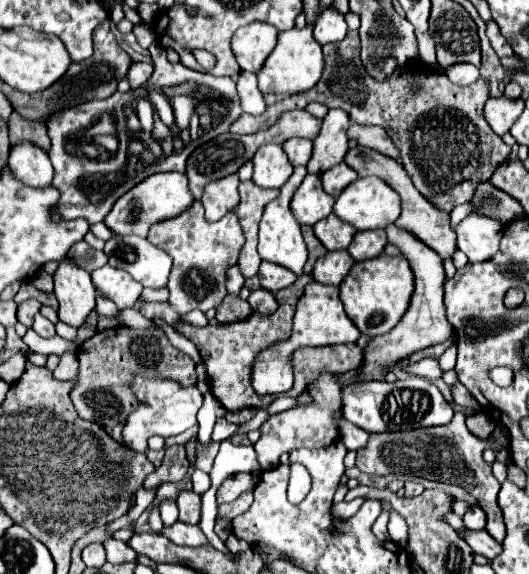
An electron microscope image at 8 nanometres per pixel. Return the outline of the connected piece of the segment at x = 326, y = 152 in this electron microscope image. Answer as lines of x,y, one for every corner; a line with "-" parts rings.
341,108
329,110
323,118
323,128
315,138
313,156
307,164
311,174
321,174
343,160
347,154
347,128
351,126
351,118

